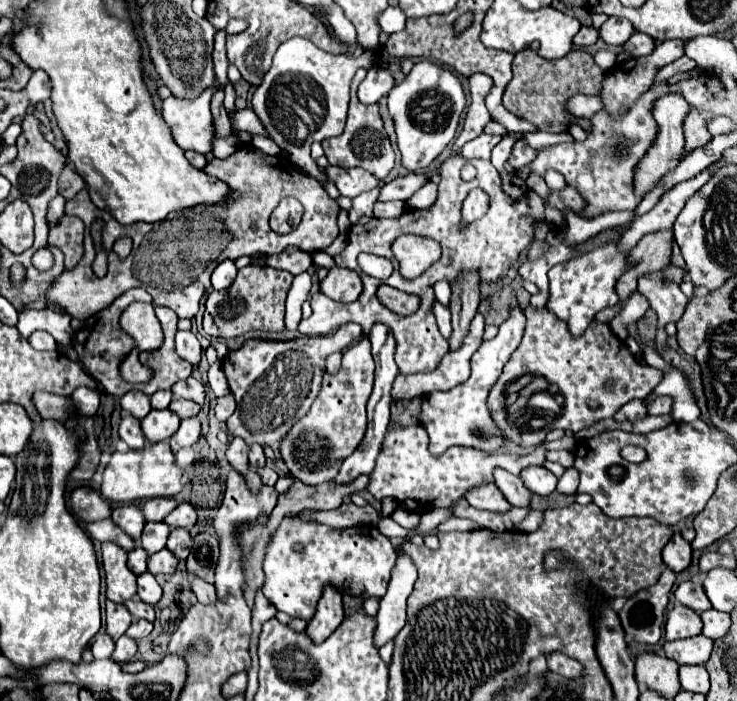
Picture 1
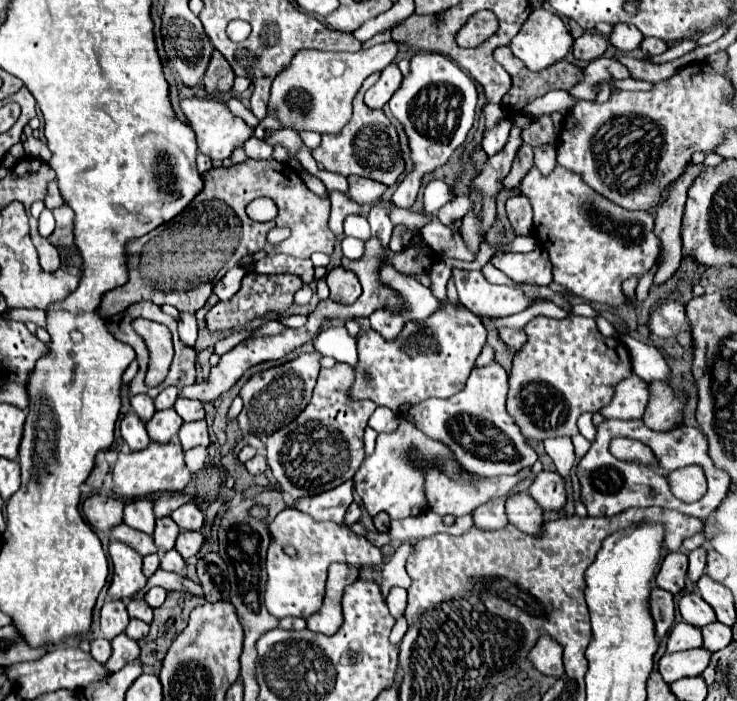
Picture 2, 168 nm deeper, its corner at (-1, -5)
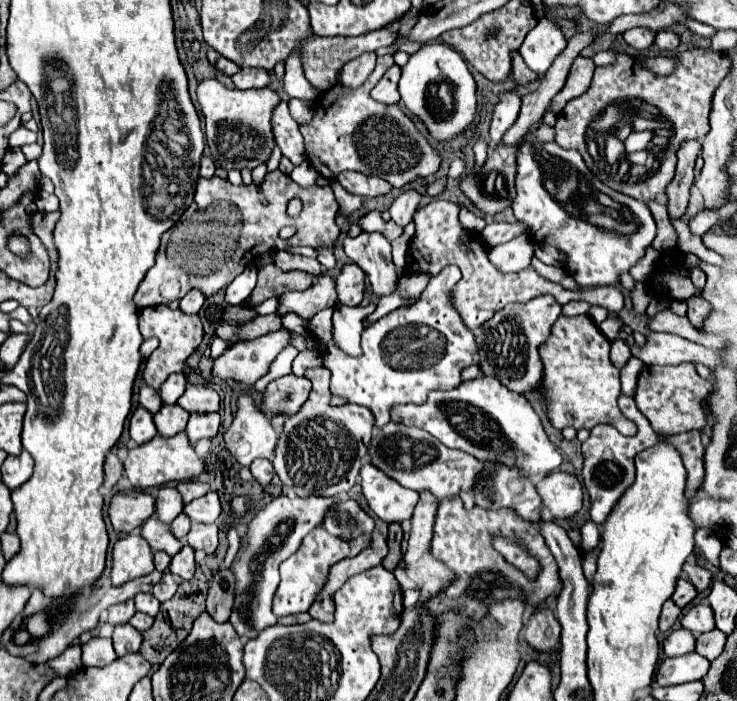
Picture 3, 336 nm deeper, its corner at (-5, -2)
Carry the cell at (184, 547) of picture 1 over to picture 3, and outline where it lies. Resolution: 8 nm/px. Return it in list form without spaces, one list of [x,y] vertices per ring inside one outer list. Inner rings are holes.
[[[192,523],[192,529],[190,533],[186,535],[186,543],[198,551],[206,551],[208,555],[216,551],[218,547],[218,527],[212,523],[212,525],[202,525],[202,523]]]

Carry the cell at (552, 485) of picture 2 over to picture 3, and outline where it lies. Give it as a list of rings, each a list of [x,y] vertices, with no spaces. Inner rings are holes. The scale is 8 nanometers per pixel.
[[[552,471],[536,485],[536,491],[542,497],[542,505],[554,517],[572,517],[582,507],[582,485],[572,473]]]

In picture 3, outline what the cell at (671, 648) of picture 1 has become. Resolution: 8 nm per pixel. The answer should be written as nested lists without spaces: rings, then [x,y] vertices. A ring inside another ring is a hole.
[[[688,653],[680,657],[670,657],[664,659],[656,671],[656,683],[658,685],[680,685],[688,681],[698,681],[708,673],[710,661],[704,659],[702,655]]]

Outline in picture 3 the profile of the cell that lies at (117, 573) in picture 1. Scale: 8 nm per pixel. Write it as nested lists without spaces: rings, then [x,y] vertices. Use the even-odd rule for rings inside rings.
[[[130,533],[116,541],[112,549],[112,585],[114,587],[120,587],[152,571],[154,571],[152,551],[138,533]]]

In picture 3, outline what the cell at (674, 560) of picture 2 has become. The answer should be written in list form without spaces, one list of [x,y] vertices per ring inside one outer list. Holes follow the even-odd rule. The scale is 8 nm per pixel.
[[[678,579],[676,591],[674,591],[674,595],[672,595],[672,601],[674,601],[678,607],[686,607],[694,597],[696,597],[696,587],[692,587],[692,583],[688,583],[686,579]]]

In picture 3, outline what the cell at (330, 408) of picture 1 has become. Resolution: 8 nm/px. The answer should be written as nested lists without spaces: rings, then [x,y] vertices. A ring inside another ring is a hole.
[[[306,369],[304,375],[312,381],[312,393],[304,407],[284,423],[284,431],[278,437],[274,451],[274,471],[282,485],[294,489],[298,497],[334,497],[346,493],[358,477],[362,459],[368,453],[374,415],[362,405],[336,407],[330,403],[332,395],[328,389],[328,369]]]

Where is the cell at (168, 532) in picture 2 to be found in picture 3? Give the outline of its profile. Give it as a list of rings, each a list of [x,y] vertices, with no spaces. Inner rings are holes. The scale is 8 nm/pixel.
[[[180,513],[180,515],[170,523],[170,531],[172,531],[172,535],[174,535],[176,539],[184,541],[184,537],[186,537],[188,531],[190,531],[190,519],[188,519],[184,513]]]

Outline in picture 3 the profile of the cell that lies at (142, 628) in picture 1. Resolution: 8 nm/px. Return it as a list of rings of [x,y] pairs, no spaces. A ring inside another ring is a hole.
[[[136,613],[136,615],[130,619],[130,625],[142,633],[142,631],[146,631],[146,629],[152,627],[152,621],[154,621],[154,619],[148,617],[148,615],[144,615],[144,613]]]

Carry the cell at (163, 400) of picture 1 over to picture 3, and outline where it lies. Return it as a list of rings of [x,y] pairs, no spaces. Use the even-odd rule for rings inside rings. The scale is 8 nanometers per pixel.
[[[174,373],[170,375],[162,387],[160,387],[160,397],[164,403],[176,403],[180,399],[180,395],[184,393],[186,389],[186,377],[184,373]]]

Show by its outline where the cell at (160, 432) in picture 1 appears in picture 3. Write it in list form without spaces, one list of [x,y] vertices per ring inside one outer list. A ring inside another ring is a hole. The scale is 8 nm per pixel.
[[[162,405],[162,409],[154,415],[154,423],[160,435],[172,437],[186,429],[188,423],[188,411],[184,411],[180,405]]]

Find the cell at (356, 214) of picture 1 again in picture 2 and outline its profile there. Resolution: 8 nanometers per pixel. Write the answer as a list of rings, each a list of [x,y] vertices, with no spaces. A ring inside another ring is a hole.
[[[348,216],[344,222],[344,234],[360,238],[360,240],[368,240],[370,238],[370,224],[364,216]]]

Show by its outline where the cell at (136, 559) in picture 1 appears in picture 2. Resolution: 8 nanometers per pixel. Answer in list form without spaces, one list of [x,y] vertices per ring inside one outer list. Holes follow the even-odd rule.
[[[150,554],[150,556],[144,556],[144,564],[142,564],[142,572],[146,576],[152,576],[160,566],[160,556],[158,554]]]

